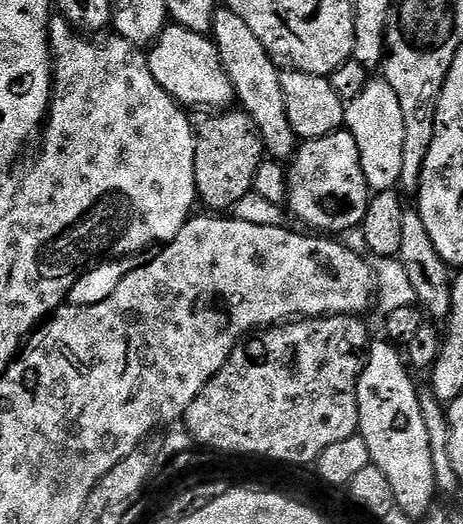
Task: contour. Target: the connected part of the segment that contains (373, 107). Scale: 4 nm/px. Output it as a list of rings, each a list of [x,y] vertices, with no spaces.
[[[373,78],[366,89],[362,89],[360,96],[347,104],[346,129],[354,137],[354,141],[358,141],[358,157],[362,161],[362,173],[368,182],[369,192],[395,188],[402,177],[402,141],[406,141],[406,125],[402,121],[402,105],[398,105],[398,93],[394,93],[394,89],[390,89],[383,78]]]

